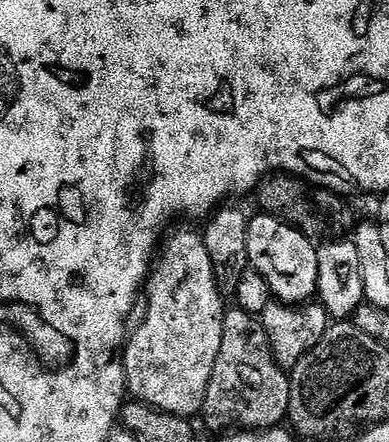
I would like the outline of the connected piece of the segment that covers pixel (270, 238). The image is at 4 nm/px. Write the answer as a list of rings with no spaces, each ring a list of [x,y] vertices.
[[[255,213],[250,216],[247,233],[249,235],[247,262],[250,270],[265,277],[272,296],[278,302],[302,305],[316,298],[317,247],[314,242],[311,244],[306,239],[308,236],[304,232],[272,215]]]

